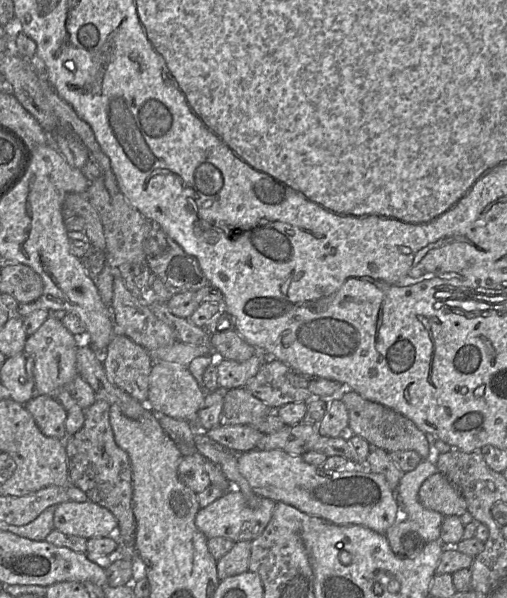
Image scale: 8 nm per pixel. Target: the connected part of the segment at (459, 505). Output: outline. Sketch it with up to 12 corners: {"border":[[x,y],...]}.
{"border":[[441,473],[420,486],[418,501],[443,516],[461,516],[467,504]]}

